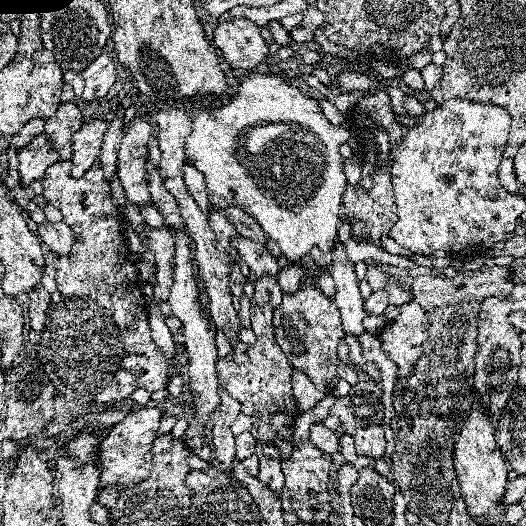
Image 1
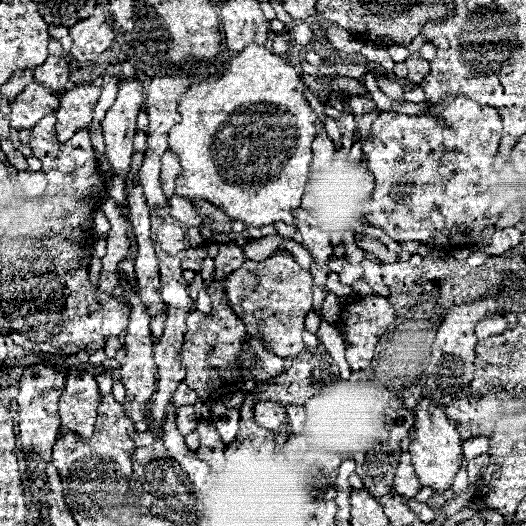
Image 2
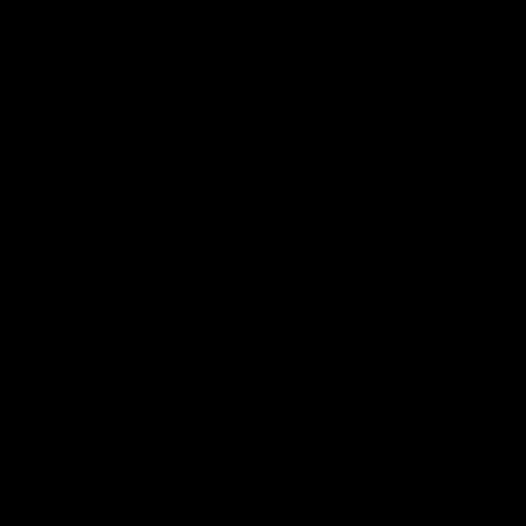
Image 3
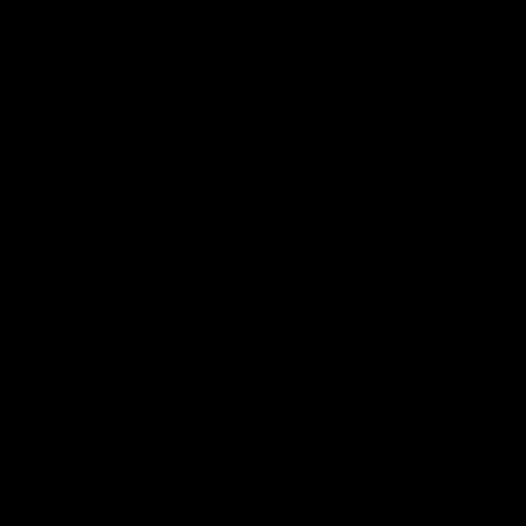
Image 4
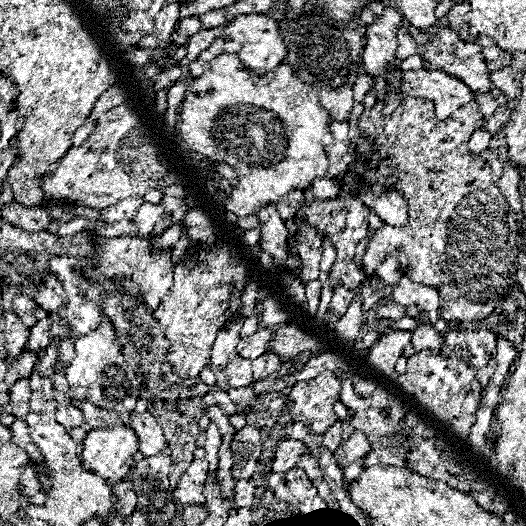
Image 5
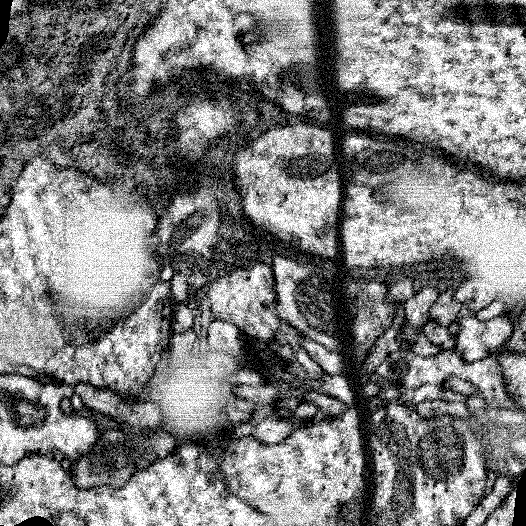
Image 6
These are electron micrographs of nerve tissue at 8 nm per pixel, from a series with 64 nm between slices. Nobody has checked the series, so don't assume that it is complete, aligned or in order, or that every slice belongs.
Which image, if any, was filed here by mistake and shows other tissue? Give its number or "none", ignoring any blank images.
6

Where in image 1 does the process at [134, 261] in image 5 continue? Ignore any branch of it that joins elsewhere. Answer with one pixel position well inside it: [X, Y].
[397, 296]

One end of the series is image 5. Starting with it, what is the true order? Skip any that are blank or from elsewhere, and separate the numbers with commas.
5, 2, 1

